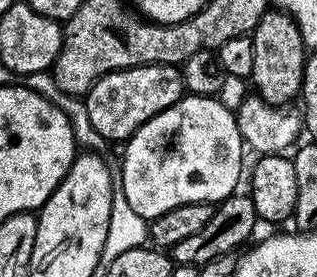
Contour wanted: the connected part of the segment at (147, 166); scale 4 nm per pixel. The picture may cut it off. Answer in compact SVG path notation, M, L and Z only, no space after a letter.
M195 94L184 96L176 104L172 104L172 108L168 108L164 112L160 112L156 116L152 116L152 120L148 120L144 125L130 137L125 143L126 155L122 158L122 178L120 174L120 188L124 192L124 196L128 200L128 204L132 204L135 212L140 212L140 216L144 219L152 219L160 216L164 212L168 212L168 208L180 208L180 204L192 204L193 202L213 202L215 204L224 198L230 197L239 189L238 181L243 181L244 170L242 174L242 150L244 151L244 143L240 132L238 131L238 120L233 109L230 110L224 103L218 102L217 97L201 98Z

